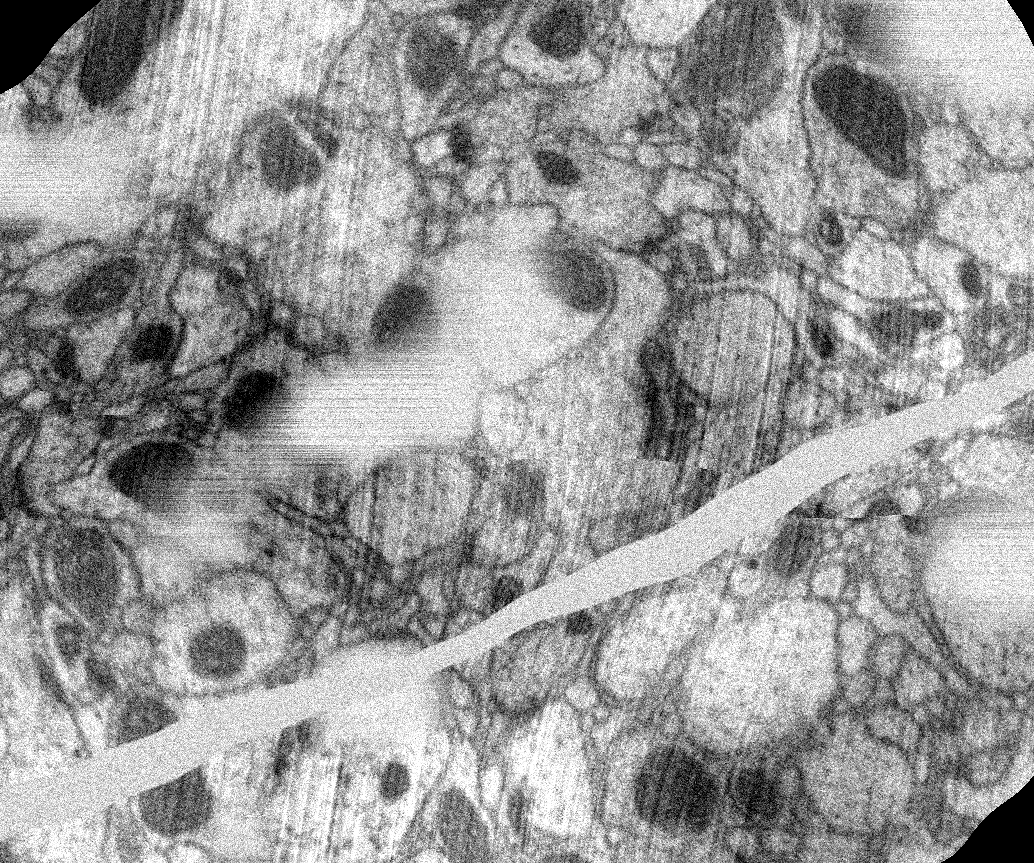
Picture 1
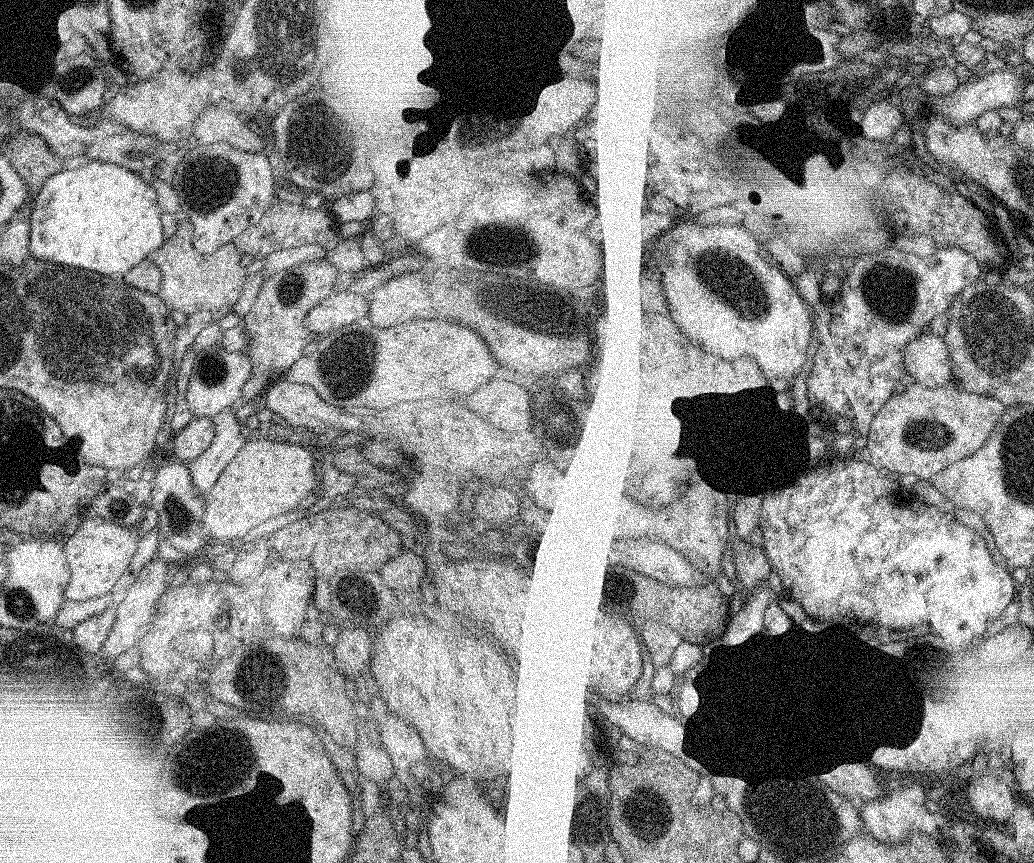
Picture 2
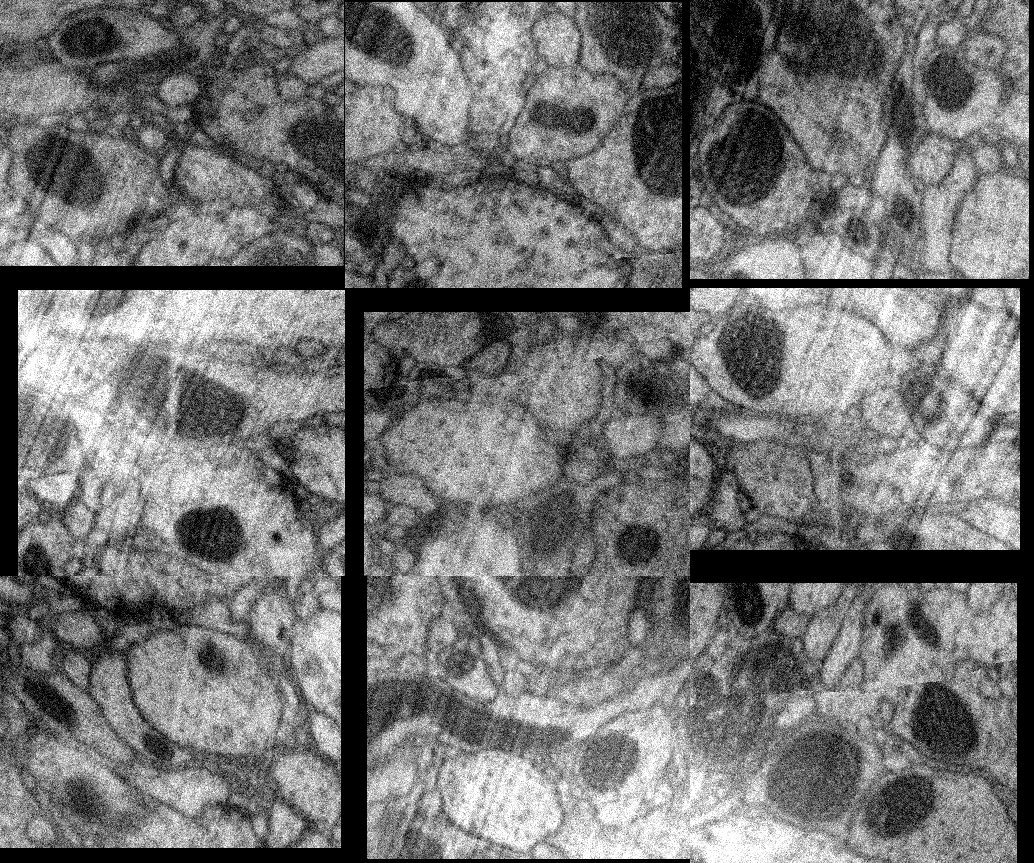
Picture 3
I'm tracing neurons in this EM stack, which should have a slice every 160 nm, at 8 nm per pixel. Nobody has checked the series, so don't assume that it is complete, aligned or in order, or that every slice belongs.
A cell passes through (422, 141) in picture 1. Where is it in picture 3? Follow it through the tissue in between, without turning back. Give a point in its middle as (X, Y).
(55, 489)

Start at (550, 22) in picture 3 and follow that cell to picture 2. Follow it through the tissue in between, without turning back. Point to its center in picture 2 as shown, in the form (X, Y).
(926, 359)

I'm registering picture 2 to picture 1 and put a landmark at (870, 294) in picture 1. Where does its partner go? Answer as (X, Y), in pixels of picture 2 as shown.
(123, 564)

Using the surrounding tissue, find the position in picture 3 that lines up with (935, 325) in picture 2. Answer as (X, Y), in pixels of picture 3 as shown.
(573, 16)

